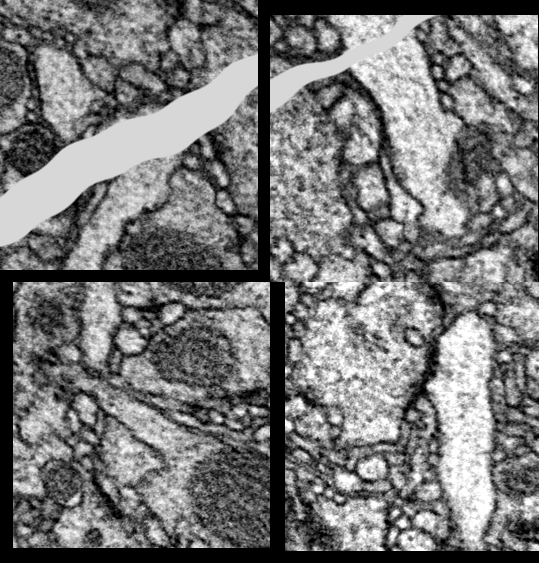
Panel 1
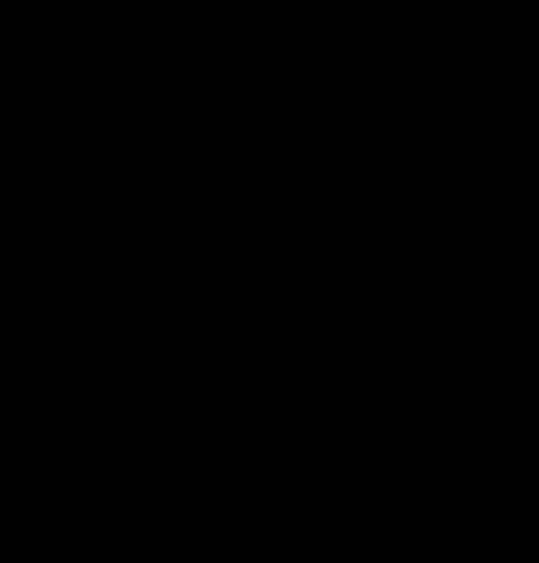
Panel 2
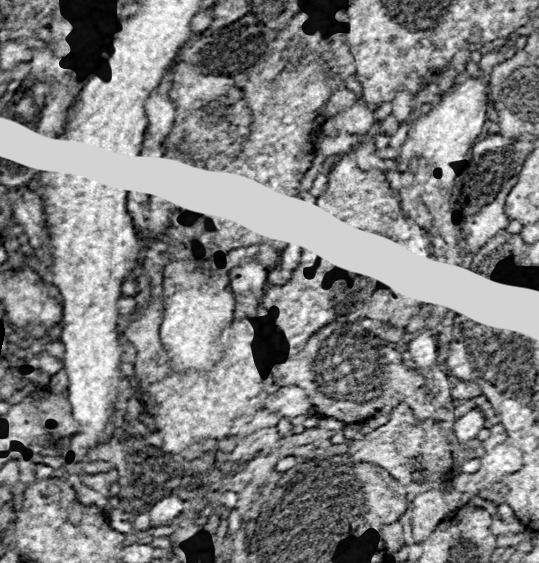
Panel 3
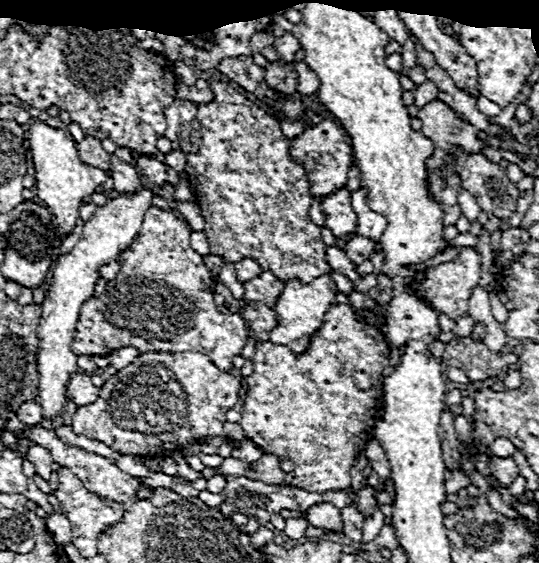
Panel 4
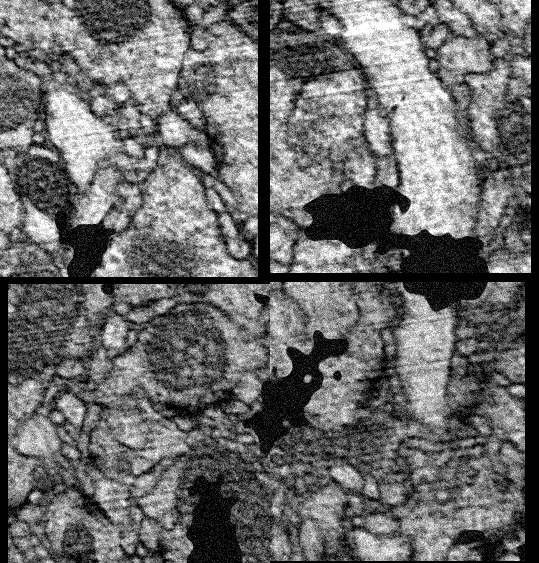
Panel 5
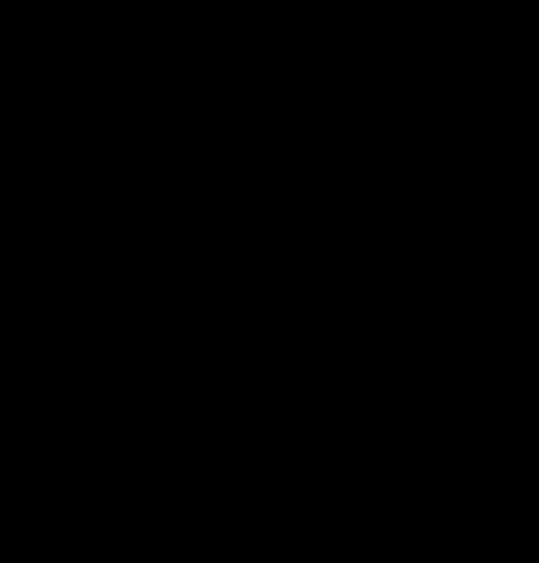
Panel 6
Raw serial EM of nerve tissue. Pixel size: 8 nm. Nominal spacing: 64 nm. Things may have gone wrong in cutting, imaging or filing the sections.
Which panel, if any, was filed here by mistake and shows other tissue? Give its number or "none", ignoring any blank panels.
none

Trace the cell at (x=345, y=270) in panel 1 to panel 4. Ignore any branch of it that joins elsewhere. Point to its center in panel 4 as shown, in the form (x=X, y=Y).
(x=301, y=311)

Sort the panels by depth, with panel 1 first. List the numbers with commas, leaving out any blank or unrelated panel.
1, 4, 5, 3

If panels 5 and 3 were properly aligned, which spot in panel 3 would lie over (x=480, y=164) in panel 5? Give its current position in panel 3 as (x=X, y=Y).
(x=46, y=184)

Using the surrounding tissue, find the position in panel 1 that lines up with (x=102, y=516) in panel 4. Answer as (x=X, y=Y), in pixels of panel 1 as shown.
(x=148, y=465)

